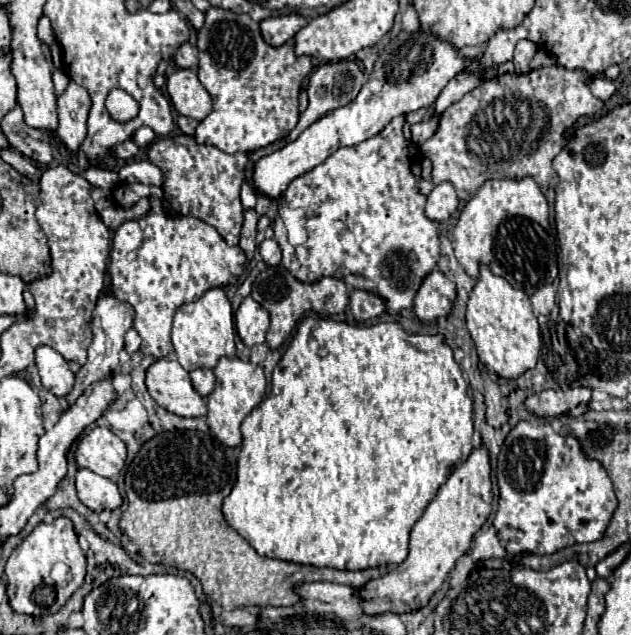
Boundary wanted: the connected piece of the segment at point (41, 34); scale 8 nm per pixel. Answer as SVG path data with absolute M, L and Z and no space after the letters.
M44 16L42 20L40 20L40 24L38 24L38 38L40 38L40 42L42 44L46 44L46 46L50 46L52 42L54 42L54 34L52 34L52 28L50 28L50 20Z

